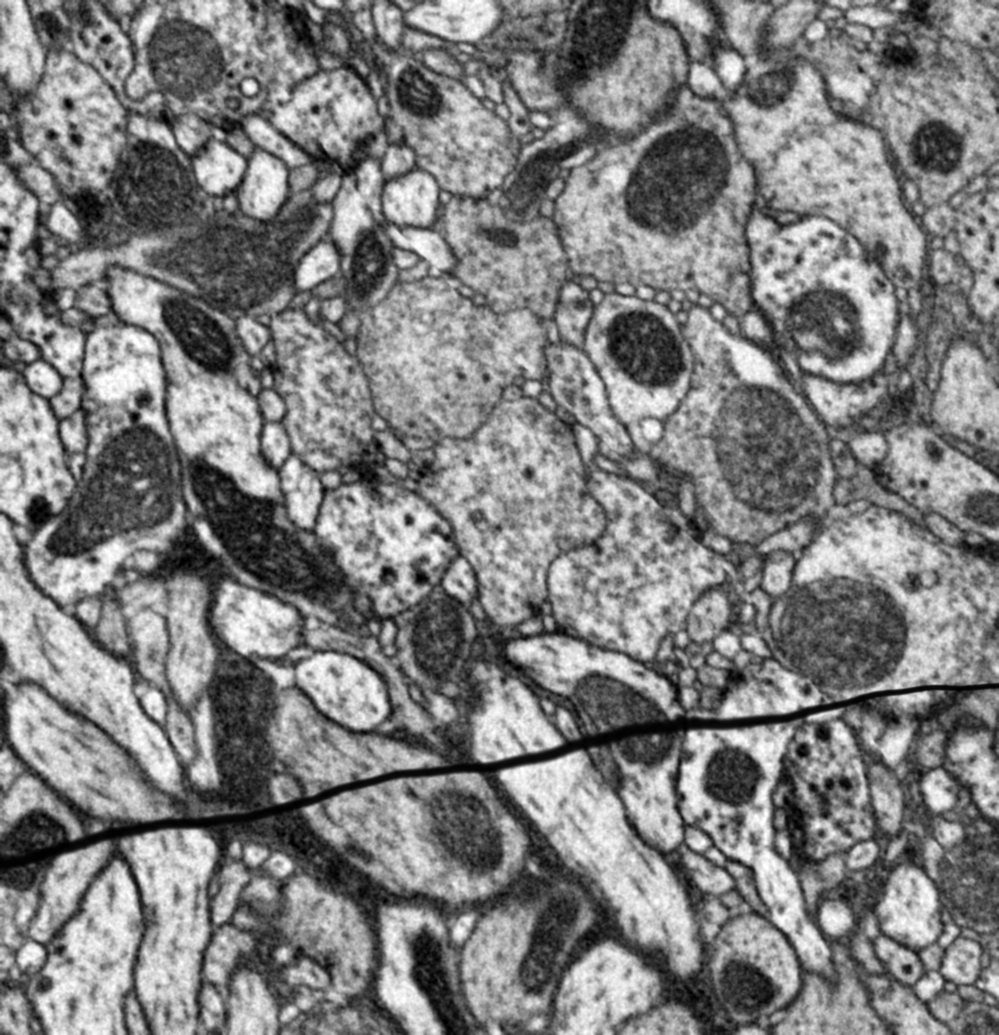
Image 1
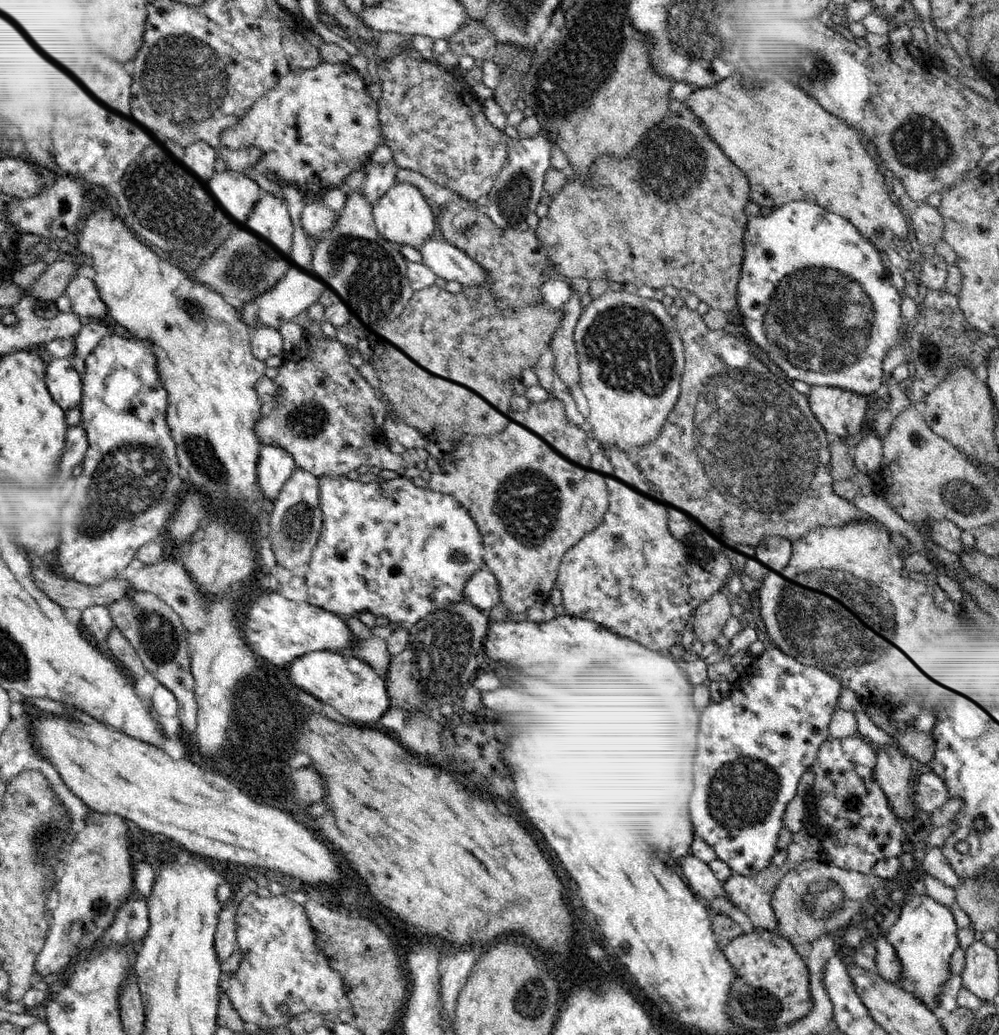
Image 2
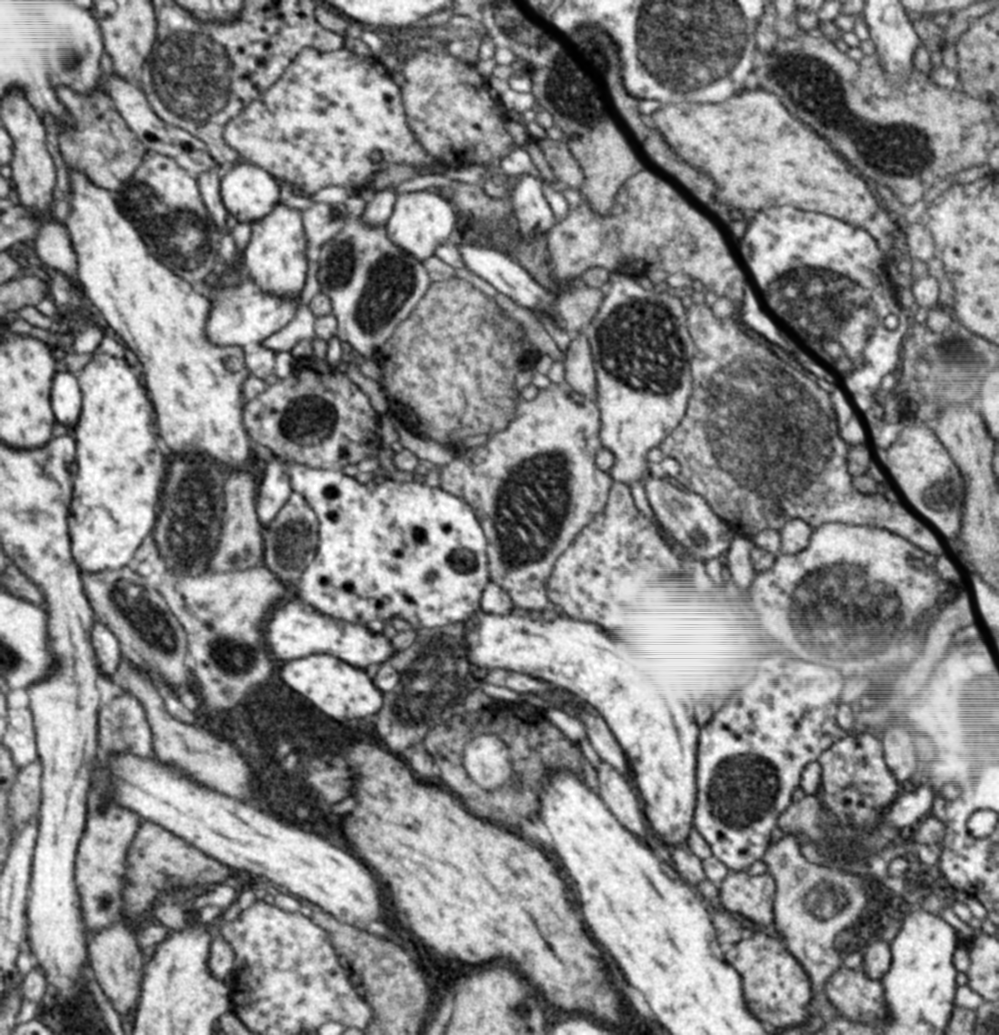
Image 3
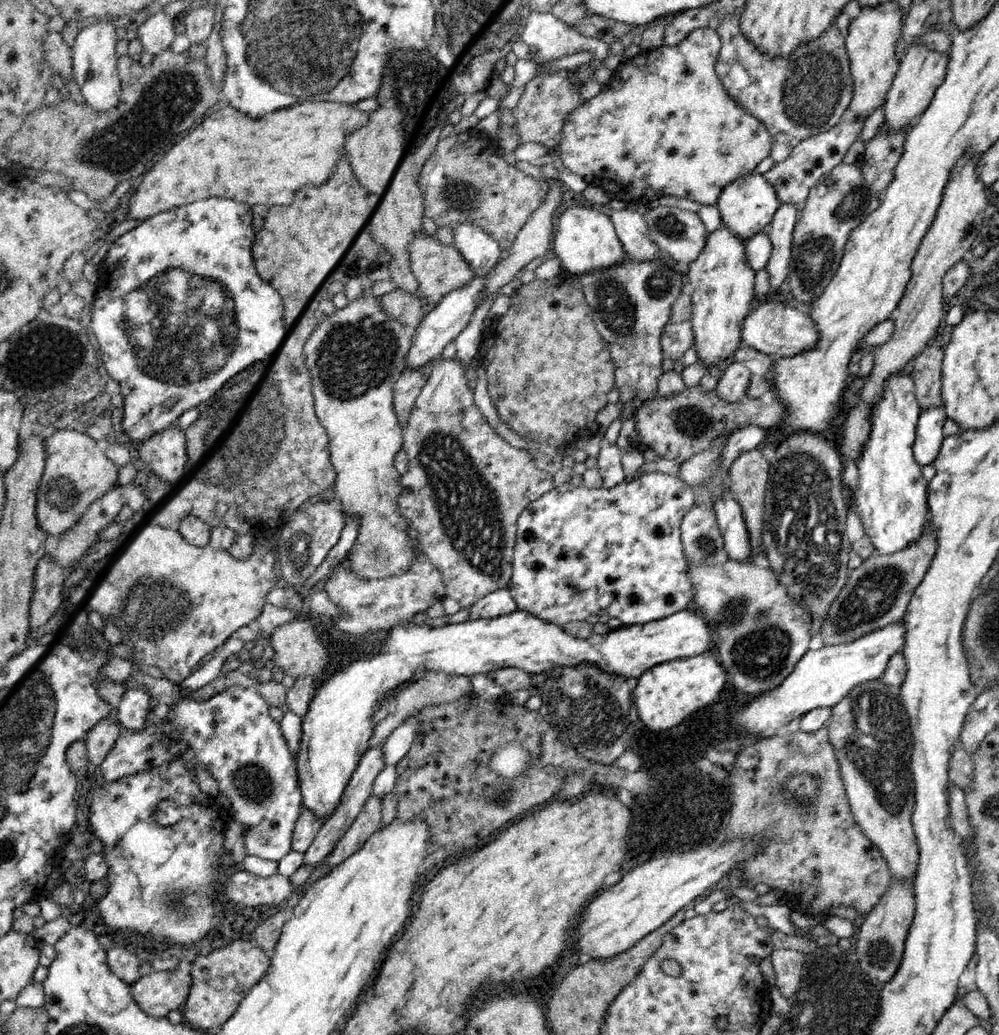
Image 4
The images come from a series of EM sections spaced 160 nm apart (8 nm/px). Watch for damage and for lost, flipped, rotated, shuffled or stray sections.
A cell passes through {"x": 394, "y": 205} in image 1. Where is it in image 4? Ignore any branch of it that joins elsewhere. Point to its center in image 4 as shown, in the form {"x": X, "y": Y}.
{"x": 587, "y": 240}

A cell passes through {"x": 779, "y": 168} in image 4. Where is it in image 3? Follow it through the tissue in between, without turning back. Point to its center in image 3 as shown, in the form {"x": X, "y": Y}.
{"x": 188, "y": 153}

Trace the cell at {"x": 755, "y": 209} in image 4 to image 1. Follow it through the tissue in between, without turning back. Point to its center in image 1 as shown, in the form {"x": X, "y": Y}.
{"x": 217, "y": 169}

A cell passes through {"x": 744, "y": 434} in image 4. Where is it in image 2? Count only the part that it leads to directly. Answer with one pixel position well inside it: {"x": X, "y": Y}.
{"x": 386, "y": 547}

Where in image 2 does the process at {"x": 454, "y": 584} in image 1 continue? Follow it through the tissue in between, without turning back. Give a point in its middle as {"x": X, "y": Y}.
{"x": 480, "y": 591}

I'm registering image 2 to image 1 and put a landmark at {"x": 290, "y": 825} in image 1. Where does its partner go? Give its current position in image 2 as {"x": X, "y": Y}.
{"x": 300, "y": 842}

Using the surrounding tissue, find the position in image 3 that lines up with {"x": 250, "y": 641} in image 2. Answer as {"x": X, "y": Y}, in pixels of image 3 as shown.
{"x": 250, "y": 642}

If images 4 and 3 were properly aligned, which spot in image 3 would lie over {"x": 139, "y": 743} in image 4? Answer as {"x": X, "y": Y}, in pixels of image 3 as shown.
{"x": 859, "y": 743}

